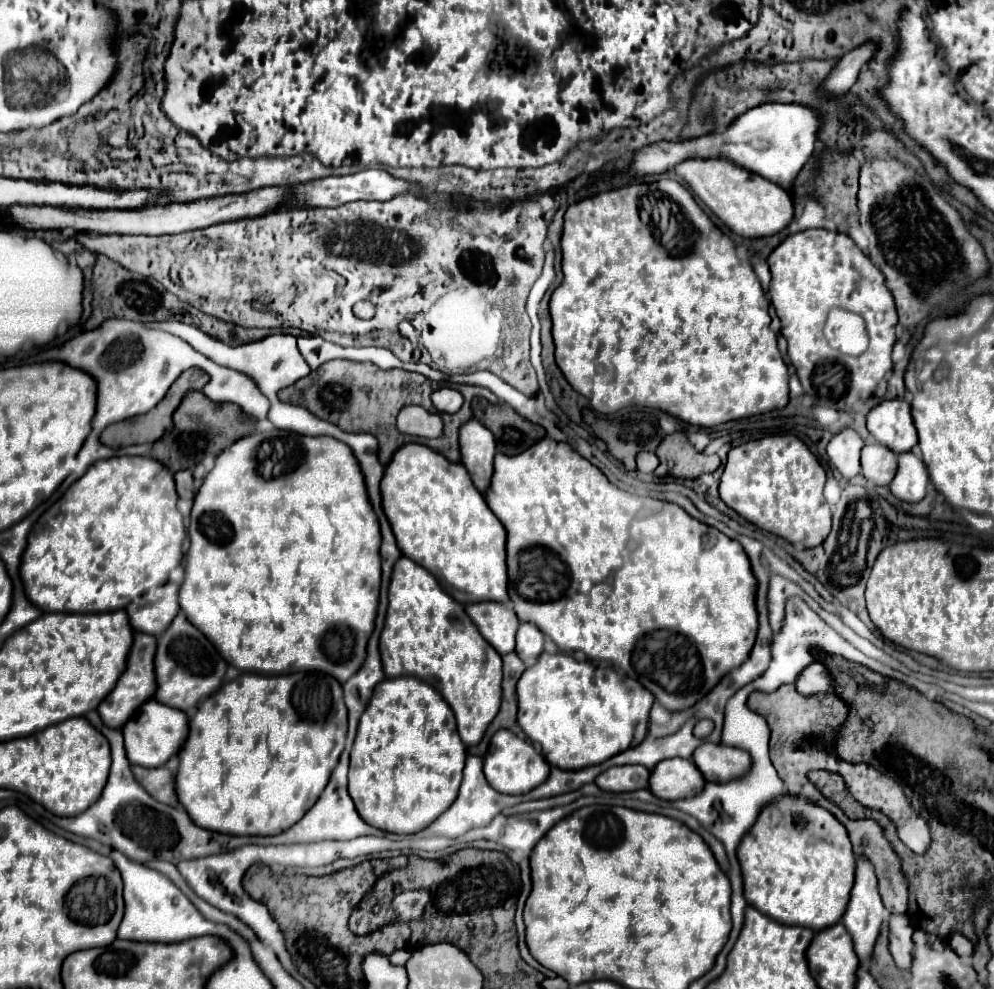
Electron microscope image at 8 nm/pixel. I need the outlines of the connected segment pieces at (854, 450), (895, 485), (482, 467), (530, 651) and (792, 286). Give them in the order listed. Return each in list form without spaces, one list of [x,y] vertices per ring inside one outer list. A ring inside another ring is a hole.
[[[843,429],[829,441],[827,455],[843,477],[851,479],[859,473],[859,451],[863,445],[865,441],[853,429]]]
[[[911,451],[897,455],[899,469],[891,483],[893,495],[903,501],[921,501],[925,497],[925,489],[929,483],[929,475],[925,463]]]
[[[471,417],[459,429],[459,447],[461,447],[459,449],[461,463],[471,475],[473,485],[481,493],[485,493],[493,475],[493,457],[495,457],[493,433],[489,433],[485,425],[481,425],[475,417]]]
[[[521,623],[519,631],[517,631],[517,647],[515,653],[521,657],[521,661],[525,661],[527,665],[531,665],[543,651],[543,633],[529,623]]]
[[[805,229],[799,233],[789,235],[771,255],[769,255],[769,267],[771,267],[771,303],[777,311],[777,317],[781,319],[781,335],[789,343],[789,359],[797,369],[797,377],[805,389],[805,393],[815,401],[815,405],[831,405],[835,409],[847,409],[859,399],[869,399],[877,387],[877,383],[885,377],[885,373],[891,369],[891,349],[897,341],[895,325],[897,325],[897,311],[895,301],[889,289],[885,287],[883,273],[873,265],[873,261],[853,243],[853,239],[839,231],[829,229]],[[833,307],[841,307],[847,311],[853,311],[865,319],[865,329],[869,333],[869,347],[863,355],[843,355],[835,349],[831,349],[825,343],[823,327],[827,321],[827,315]]]

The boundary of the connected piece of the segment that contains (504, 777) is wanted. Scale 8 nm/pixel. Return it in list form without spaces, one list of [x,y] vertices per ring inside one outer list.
[[[499,729],[491,737],[489,749],[485,753],[483,773],[495,791],[519,795],[519,793],[529,793],[537,785],[541,785],[541,781],[545,781],[545,777],[549,775],[549,765],[543,759],[543,755],[535,751],[535,747],[531,743],[519,739],[515,733],[507,731],[507,729]]]

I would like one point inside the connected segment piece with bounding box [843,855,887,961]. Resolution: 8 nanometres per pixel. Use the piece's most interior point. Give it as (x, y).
(865, 913)

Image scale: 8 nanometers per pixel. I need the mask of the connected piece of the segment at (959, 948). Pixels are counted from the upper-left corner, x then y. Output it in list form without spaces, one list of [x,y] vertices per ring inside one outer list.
[[[953,933],[953,937],[949,937],[949,945],[959,957],[971,957],[973,953],[973,943],[967,937],[963,937],[961,933]]]

